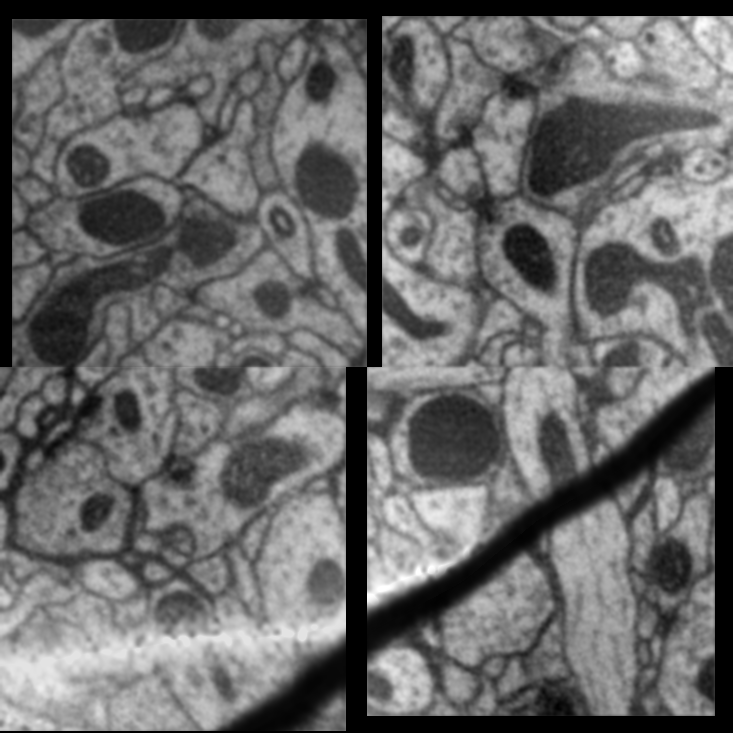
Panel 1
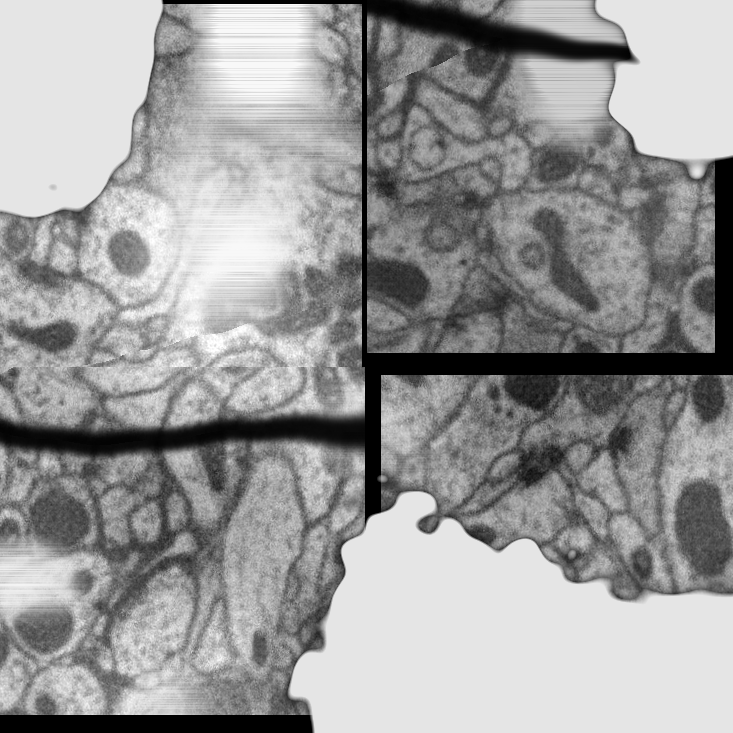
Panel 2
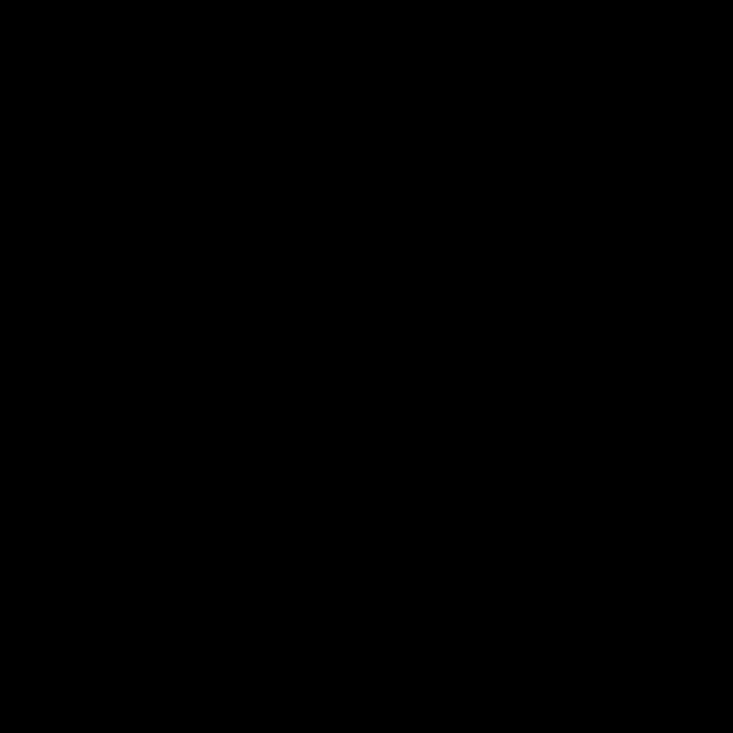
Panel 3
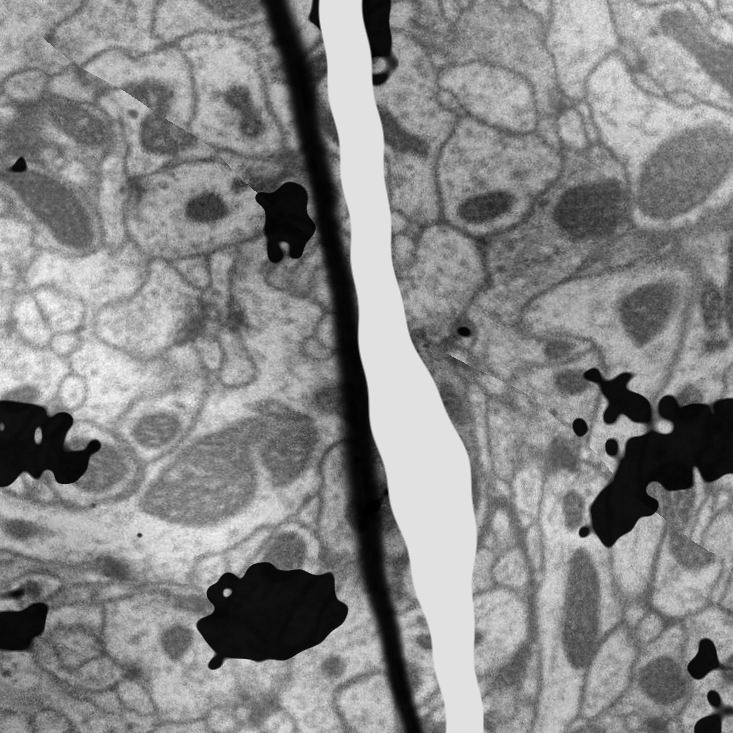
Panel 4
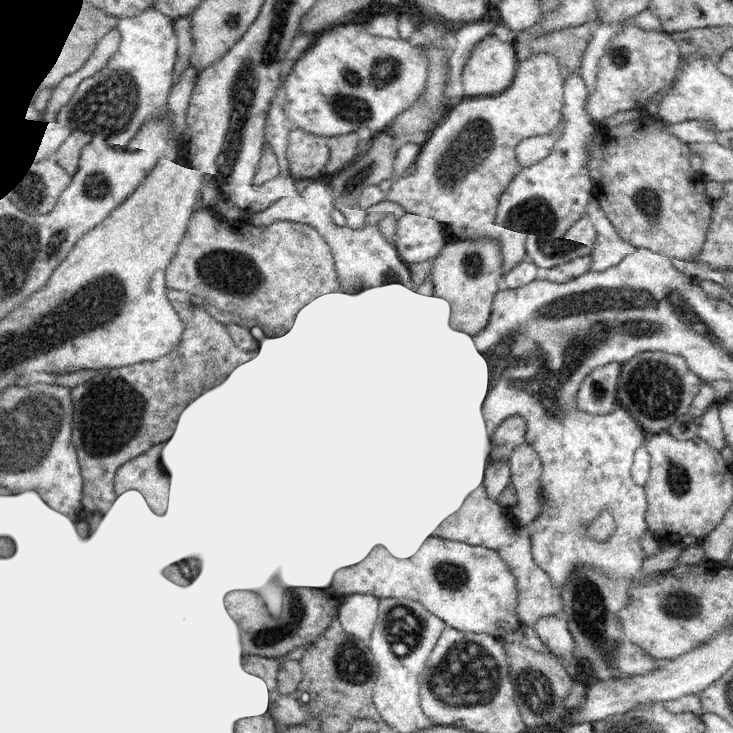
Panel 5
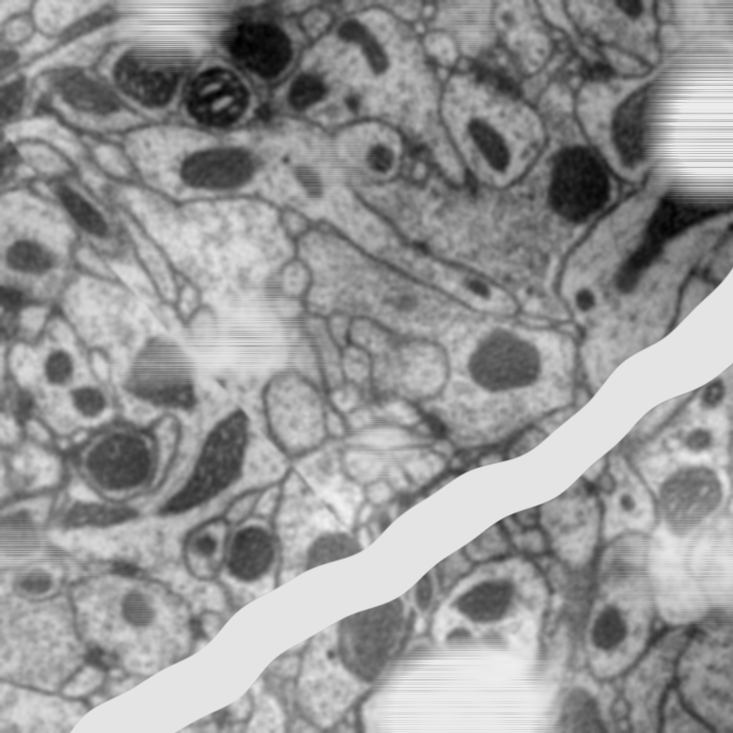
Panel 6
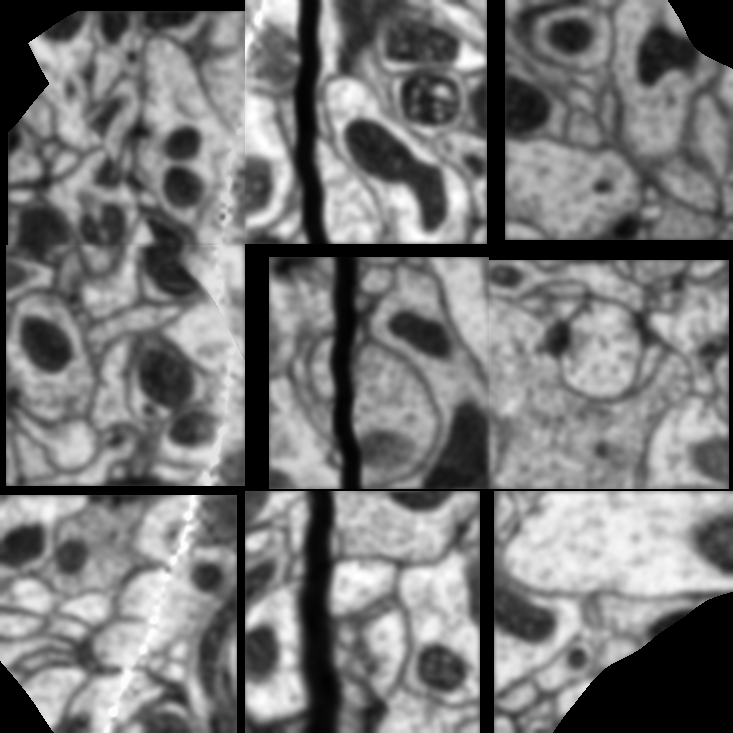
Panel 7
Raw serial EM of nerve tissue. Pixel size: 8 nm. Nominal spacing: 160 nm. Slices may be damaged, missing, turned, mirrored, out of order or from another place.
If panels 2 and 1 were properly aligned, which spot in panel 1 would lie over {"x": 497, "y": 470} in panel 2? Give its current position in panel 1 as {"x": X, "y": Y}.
{"x": 121, "y": 108}

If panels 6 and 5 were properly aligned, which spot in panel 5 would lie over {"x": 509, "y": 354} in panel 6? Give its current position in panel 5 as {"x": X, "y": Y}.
{"x": 236, "y": 291}

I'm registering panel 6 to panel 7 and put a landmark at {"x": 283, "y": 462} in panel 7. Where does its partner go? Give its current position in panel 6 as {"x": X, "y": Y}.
{"x": 326, "y": 522}

